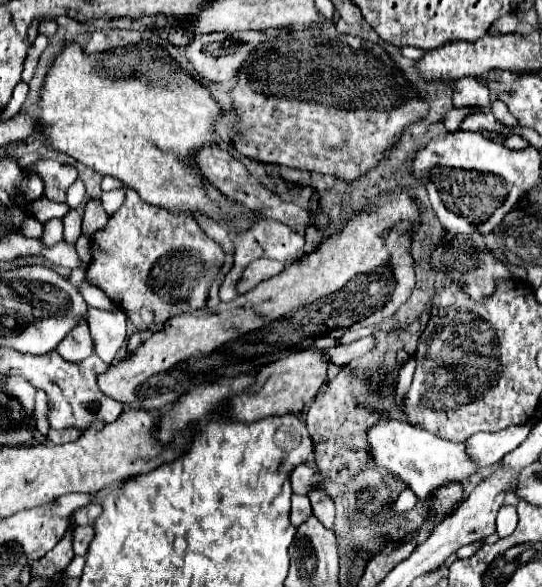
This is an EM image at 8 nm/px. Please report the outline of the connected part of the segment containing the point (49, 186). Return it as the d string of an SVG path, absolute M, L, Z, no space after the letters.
M51 159L39 161L37 165L33 165L29 169L33 169L35 173L39 173L43 177L45 197L49 201L57 201L57 203L63 203L65 201L67 189L77 179L77 169L73 165L59 163L59 161L51 161Z

